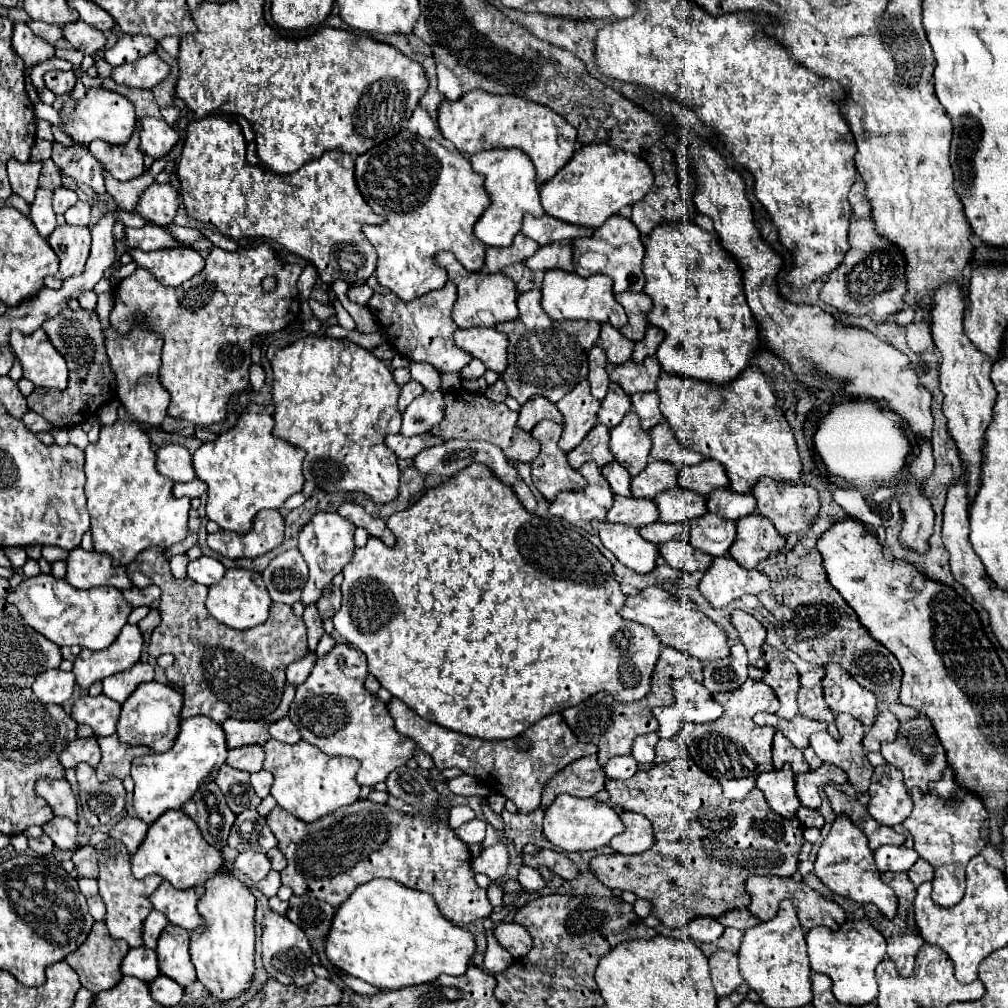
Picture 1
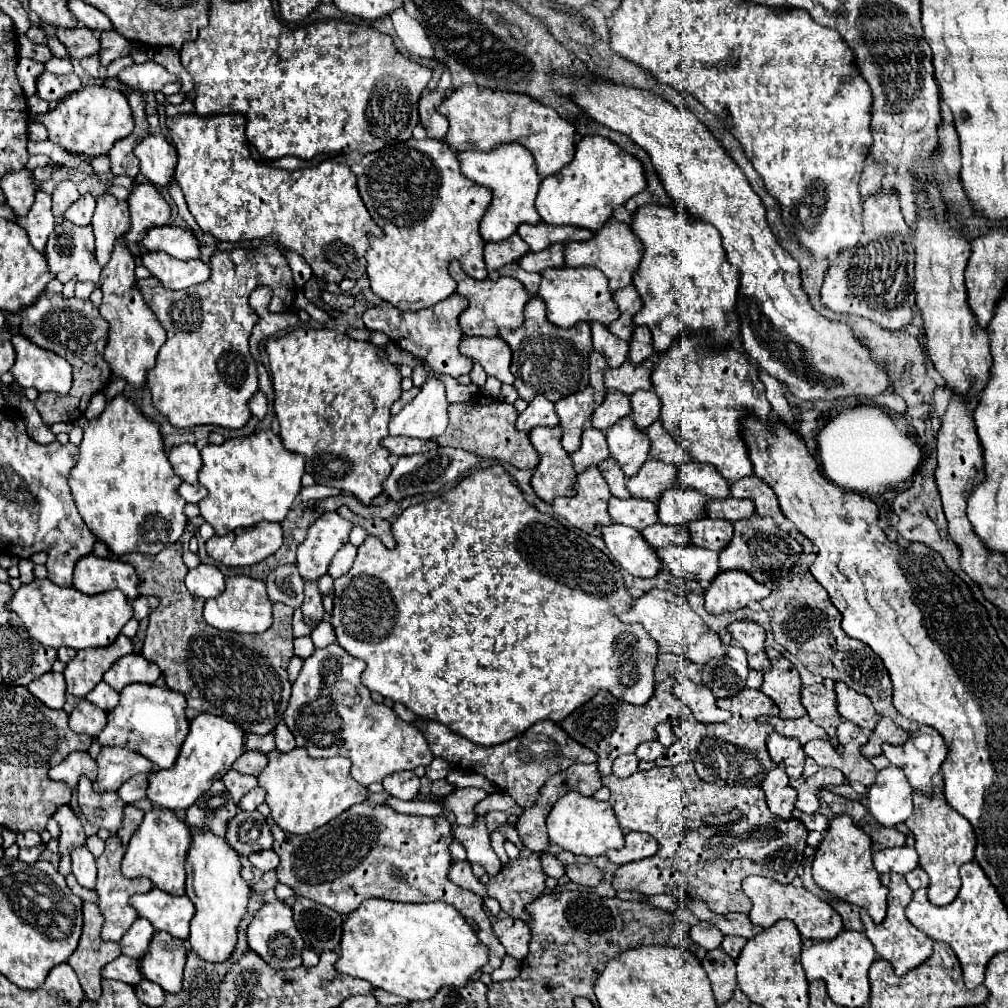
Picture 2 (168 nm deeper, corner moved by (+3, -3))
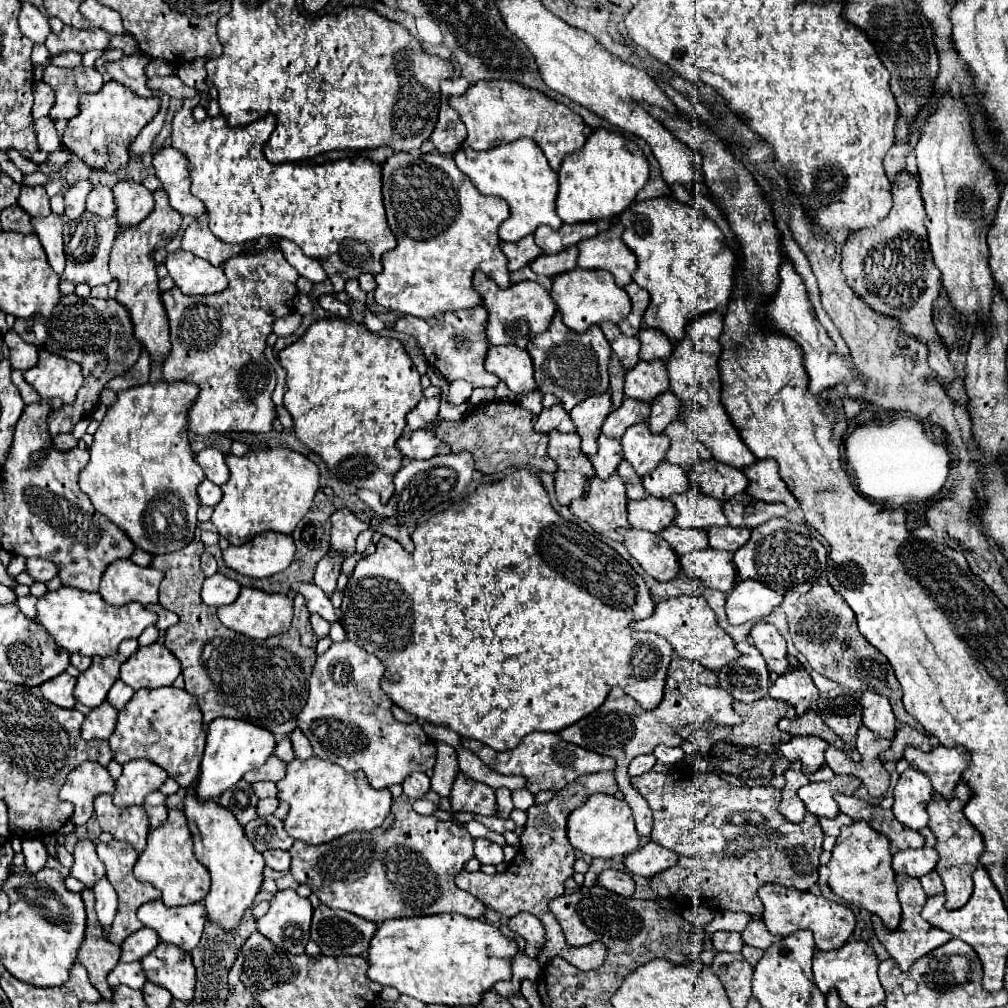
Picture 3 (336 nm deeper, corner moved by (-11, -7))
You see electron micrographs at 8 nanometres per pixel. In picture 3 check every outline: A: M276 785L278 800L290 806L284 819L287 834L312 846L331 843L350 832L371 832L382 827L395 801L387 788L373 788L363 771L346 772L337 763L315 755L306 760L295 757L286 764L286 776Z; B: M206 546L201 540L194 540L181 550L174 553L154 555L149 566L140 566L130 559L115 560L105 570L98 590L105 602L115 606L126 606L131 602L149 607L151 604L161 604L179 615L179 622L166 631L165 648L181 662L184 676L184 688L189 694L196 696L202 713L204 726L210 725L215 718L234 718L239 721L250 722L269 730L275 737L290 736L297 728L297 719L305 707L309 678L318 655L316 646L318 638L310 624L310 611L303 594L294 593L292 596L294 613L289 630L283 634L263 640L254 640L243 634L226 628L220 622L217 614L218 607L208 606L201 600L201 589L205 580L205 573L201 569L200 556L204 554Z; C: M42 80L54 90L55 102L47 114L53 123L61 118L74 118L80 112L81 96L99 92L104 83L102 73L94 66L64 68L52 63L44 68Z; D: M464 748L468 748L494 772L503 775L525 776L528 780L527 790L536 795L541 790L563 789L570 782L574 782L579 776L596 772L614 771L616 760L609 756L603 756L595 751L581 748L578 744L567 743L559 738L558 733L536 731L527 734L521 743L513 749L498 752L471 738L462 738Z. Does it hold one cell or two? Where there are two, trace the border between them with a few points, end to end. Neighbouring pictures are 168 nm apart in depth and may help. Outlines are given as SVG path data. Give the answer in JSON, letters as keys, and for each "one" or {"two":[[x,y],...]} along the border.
{"A":"one","B":{"two":[[149,565],[163,573],[158,589],[158,602]]},"C":"one","D":"one"}

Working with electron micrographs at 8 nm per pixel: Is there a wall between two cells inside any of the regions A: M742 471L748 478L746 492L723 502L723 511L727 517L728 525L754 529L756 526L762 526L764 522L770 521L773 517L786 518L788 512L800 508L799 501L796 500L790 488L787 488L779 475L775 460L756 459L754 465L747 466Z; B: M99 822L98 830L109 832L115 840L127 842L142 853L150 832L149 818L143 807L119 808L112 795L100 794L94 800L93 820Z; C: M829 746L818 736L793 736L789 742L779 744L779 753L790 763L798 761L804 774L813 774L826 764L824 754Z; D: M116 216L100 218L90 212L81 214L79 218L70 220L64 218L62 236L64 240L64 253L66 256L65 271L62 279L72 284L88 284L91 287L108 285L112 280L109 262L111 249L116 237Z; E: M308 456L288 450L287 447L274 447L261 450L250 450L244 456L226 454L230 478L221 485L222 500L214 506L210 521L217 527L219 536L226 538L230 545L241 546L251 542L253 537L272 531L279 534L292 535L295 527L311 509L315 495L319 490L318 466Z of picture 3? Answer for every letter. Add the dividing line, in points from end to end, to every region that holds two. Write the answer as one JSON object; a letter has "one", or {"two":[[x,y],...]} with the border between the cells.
{"A":{"two":[[746,490],[749,494],[764,501],[781,502],[790,510]]},"B":"one","C":"one","D":"one","E":"one"}

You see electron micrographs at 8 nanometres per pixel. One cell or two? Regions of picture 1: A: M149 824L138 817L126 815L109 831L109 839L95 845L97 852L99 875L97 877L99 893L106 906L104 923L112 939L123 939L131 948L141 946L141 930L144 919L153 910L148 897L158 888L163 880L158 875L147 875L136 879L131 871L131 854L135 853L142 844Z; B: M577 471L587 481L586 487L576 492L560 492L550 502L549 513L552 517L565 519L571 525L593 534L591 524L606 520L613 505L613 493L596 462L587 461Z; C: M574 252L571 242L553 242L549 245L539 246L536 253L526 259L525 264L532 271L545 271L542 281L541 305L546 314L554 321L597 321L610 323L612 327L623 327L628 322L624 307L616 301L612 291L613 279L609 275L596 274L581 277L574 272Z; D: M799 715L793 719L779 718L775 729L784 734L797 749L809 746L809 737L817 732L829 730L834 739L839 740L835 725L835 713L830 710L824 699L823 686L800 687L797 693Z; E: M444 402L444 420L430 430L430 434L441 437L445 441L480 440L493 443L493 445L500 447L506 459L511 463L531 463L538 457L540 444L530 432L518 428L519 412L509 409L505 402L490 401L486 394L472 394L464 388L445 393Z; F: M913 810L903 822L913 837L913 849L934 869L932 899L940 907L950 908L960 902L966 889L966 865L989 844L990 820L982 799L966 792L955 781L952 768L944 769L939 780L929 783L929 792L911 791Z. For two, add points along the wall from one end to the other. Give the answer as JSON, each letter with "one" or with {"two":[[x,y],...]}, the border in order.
{"A":{"two":[[110,837],[117,838],[130,854]]},"B":"one","C":{"two":[[545,271],[549,268],[559,268],[573,272]]},"D":{"two":[[799,714],[822,721],[828,729]]},"E":"one","F":"one"}

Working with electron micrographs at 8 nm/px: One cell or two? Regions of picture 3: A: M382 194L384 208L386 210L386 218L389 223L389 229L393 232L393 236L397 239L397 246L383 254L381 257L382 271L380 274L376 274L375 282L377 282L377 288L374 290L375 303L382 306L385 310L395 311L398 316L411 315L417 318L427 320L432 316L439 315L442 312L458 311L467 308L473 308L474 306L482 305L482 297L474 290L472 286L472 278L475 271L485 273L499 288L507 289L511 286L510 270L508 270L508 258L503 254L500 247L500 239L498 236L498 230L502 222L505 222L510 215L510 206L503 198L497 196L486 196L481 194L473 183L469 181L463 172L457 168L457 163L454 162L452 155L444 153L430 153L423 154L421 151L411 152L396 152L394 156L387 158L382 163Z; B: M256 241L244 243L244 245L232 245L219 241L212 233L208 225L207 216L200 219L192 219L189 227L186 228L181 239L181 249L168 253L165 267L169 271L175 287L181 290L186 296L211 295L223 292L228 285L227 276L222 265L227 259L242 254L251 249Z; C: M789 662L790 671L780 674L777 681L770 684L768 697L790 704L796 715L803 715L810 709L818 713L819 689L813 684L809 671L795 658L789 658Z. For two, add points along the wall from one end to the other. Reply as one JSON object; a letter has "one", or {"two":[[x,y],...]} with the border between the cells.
{"A":"one","B":{"two":[[181,249],[190,251],[213,265],[221,267]]},"C":"one"}

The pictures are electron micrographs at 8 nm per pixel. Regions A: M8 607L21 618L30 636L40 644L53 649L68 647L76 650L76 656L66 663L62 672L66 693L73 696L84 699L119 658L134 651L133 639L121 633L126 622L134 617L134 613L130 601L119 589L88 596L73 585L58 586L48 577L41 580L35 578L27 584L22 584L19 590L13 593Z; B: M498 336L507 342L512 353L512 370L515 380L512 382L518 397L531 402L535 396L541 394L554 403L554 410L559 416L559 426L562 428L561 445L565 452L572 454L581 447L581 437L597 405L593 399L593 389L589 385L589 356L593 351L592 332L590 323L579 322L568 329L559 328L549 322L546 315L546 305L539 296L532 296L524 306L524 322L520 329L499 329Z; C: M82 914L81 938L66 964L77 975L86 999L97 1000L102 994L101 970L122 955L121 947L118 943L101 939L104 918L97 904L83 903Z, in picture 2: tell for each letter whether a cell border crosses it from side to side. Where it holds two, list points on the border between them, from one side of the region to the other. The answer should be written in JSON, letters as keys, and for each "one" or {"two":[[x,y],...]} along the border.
{"A":{"two":[[120,632],[108,645],[87,647],[76,651]]},"B":{"two":[[588,385],[583,389],[561,397],[554,403]]},"C":"one"}

